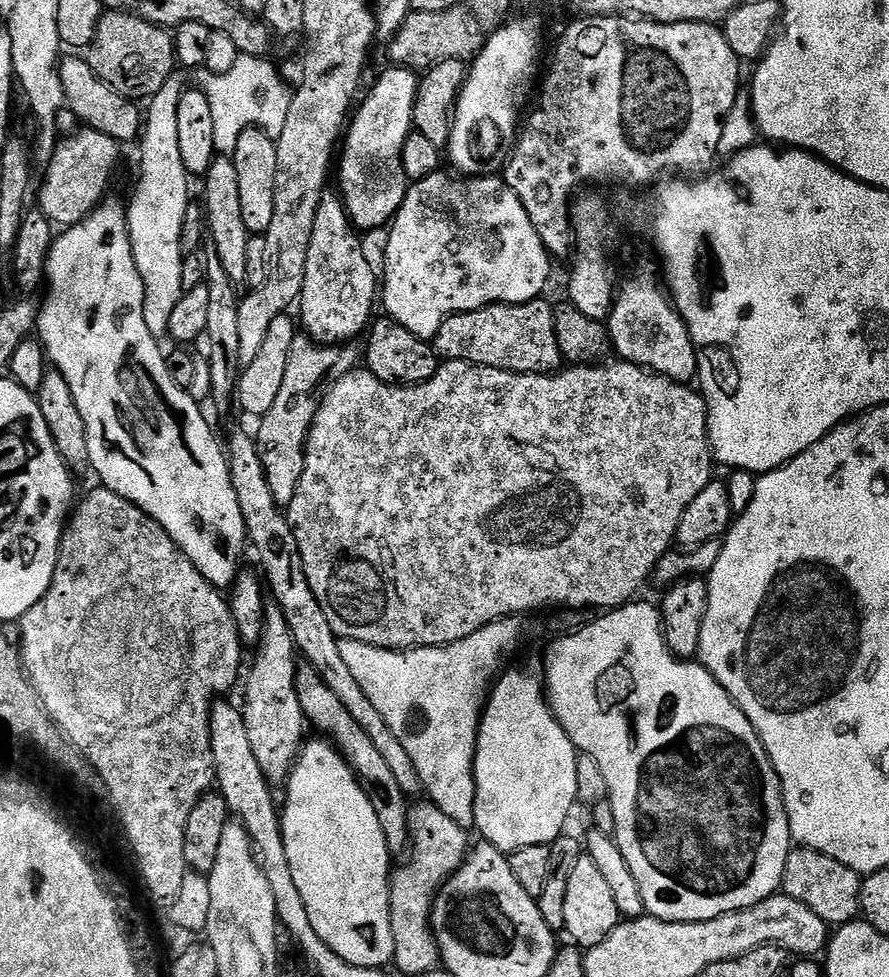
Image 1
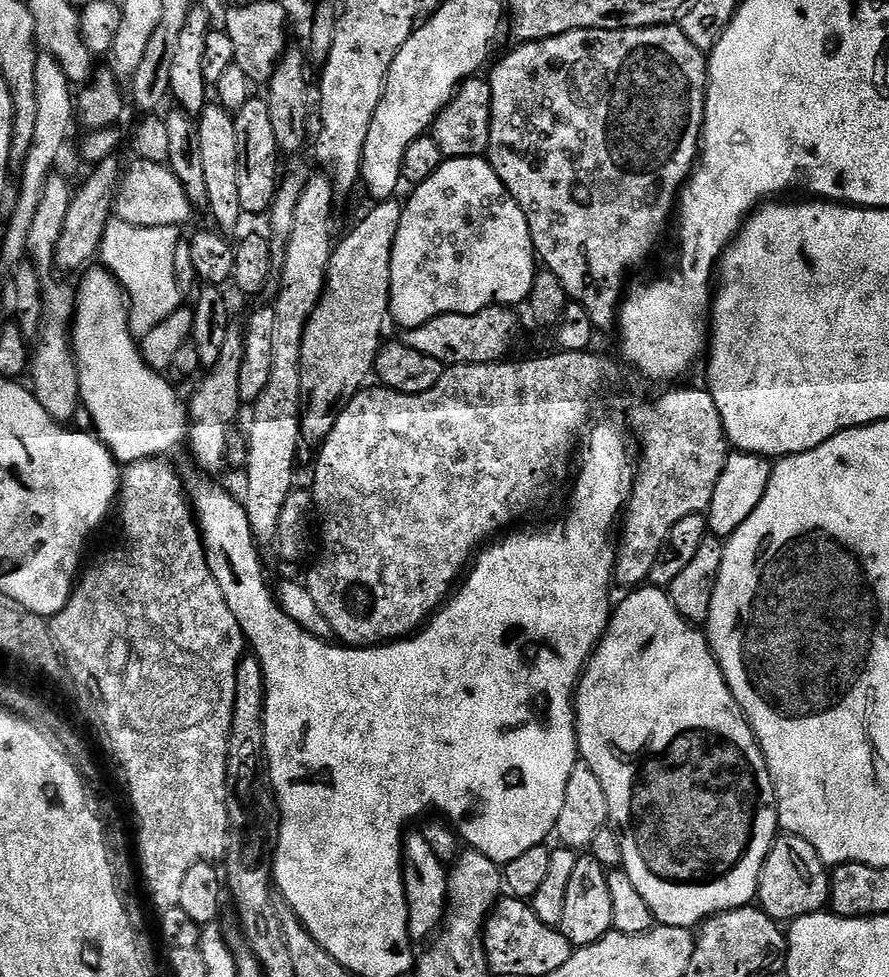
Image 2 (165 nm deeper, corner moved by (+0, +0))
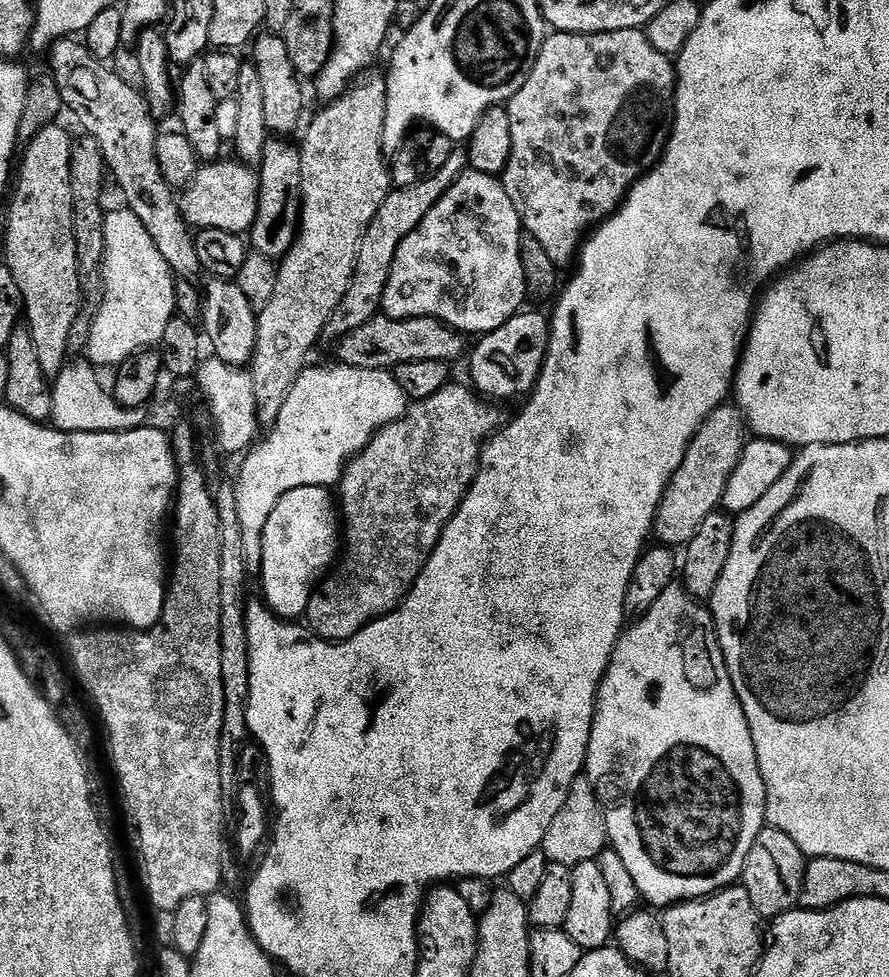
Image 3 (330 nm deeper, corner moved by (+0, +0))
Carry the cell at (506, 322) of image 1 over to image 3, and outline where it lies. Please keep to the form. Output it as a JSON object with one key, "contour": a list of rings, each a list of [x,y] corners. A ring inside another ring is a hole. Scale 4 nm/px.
{"contour":[[[377,314],[366,326],[350,330],[335,345],[336,360],[351,368],[362,370],[394,370],[402,362],[455,362],[464,352],[465,337],[451,329],[441,320],[434,318],[410,318],[395,320],[383,314]]]}

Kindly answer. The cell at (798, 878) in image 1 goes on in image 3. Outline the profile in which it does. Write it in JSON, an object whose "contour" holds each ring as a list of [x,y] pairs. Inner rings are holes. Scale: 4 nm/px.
{"contour":[[[766,826],[758,834],[758,838],[754,838],[754,846],[750,846],[750,854],[746,858],[742,886],[746,894],[750,894],[750,902],[754,902],[754,910],[758,910],[760,917],[775,918],[793,911],[799,905],[805,863],[806,857],[802,850],[798,850],[798,842],[794,842],[790,834],[782,834],[782,830]]]}

